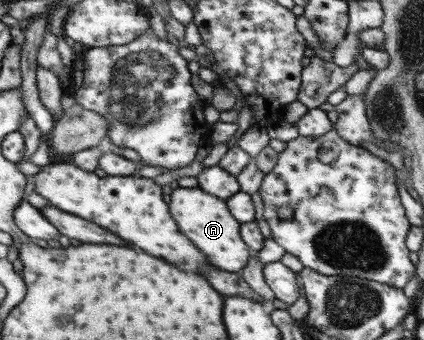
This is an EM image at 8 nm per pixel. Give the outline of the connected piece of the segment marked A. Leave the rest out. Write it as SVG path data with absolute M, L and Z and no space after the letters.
M178 186L173 189L170 197L170 204L167 209L172 214L182 233L190 237L190 241L208 257L208 261L222 271L230 273L239 272L246 267L251 249L241 238L239 227L241 223L230 213L224 200L214 197L206 190L198 186L193 188L184 188Z

